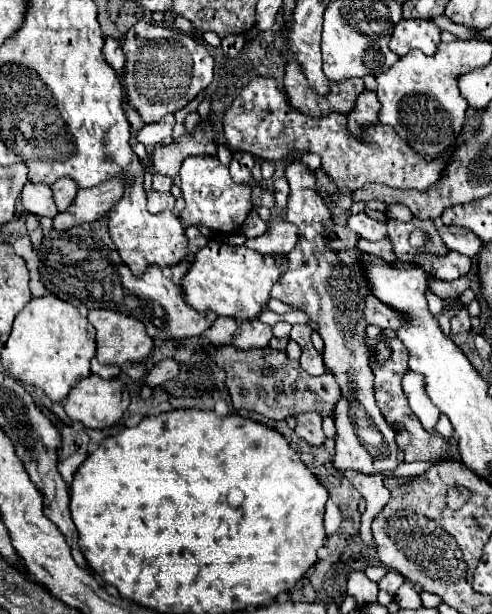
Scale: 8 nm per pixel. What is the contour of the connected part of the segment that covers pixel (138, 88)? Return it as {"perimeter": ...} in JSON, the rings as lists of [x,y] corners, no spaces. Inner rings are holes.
{"perimeter":[[[139,21],[125,33],[121,47],[127,55],[127,67],[121,81],[131,107],[139,111],[145,123],[157,123],[167,113],[183,109],[213,79],[213,57],[207,47],[171,27]]]}

